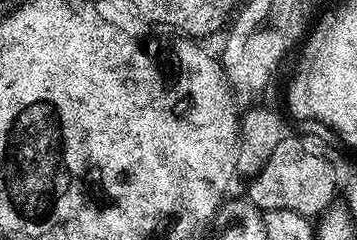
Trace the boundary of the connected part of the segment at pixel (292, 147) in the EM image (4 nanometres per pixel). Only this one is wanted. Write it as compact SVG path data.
M285 135L282 140L274 147L274 151L270 151L270 157L264 161L264 166L260 168L256 174L251 178L252 181L248 185L248 194L246 194L247 200L253 203L259 210L265 211L269 209L282 208L287 211L296 211L298 214L302 216L309 217L311 219L319 218L321 215L328 212L329 209L333 208L336 195L338 197L338 189L336 193L336 173L332 170L332 165L327 161L324 157L319 157L318 154L315 153L312 149L307 149L306 146L303 145L302 142L299 141L298 138L292 137L292 135Z

